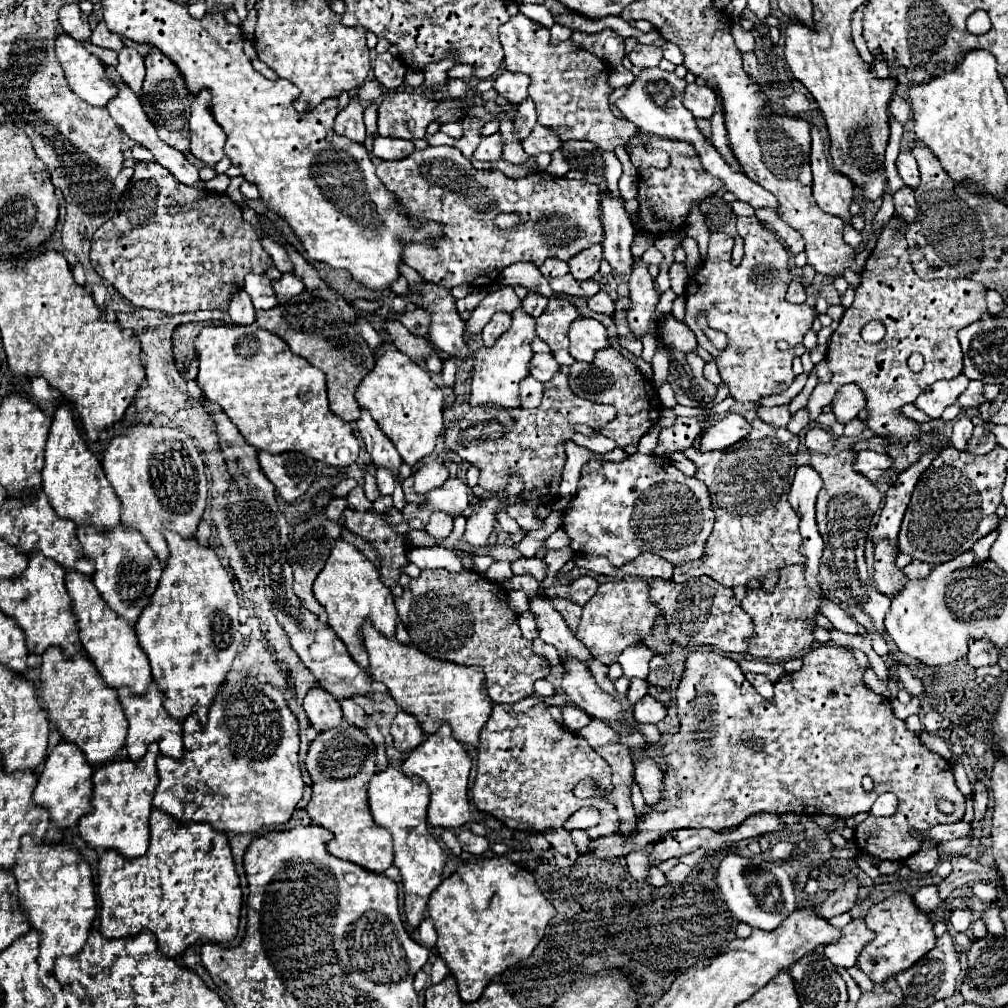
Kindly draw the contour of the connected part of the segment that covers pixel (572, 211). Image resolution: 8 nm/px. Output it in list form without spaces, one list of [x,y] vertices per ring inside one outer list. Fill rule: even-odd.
[[[426,147],[412,151],[410,157],[398,161],[382,161],[376,169],[378,179],[392,191],[408,215],[416,215],[418,219],[430,219],[444,223],[442,239],[436,243],[406,247],[402,253],[402,261],[416,269],[426,281],[452,289],[456,285],[474,285],[486,287],[492,285],[500,271],[516,261],[532,261],[540,267],[548,257],[556,257],[568,261],[578,255],[582,249],[602,243],[604,231],[600,225],[600,191],[590,181],[570,181],[564,177],[554,177],[550,173],[534,171],[522,179],[510,179],[500,171],[480,171],[476,169],[456,147]],[[496,213],[518,213],[522,219],[514,229],[502,231],[494,225]]]

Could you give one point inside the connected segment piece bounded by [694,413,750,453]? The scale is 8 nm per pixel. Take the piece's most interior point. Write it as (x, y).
(732, 428)

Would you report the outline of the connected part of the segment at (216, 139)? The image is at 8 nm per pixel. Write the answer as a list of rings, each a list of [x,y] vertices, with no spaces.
[[[210,89],[198,91],[192,95],[192,115],[190,115],[190,151],[194,153],[196,159],[204,161],[206,165],[216,165],[222,157],[224,157],[224,141],[226,141],[226,133],[218,127],[218,123],[214,121],[214,115],[210,111]]]

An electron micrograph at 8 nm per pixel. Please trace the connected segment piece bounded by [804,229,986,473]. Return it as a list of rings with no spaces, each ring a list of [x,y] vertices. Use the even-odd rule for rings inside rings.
[[[884,229],[880,233],[874,251],[866,259],[860,279],[854,303],[844,311],[840,325],[828,343],[826,363],[832,371],[832,379],[828,383],[818,381],[804,409],[810,419],[816,419],[822,409],[832,403],[842,385],[856,383],[868,399],[868,427],[876,435],[890,439],[892,445],[888,445],[888,455],[894,459],[892,469],[900,473],[916,463],[920,453],[920,427],[916,421],[900,415],[900,407],[914,403],[916,397],[932,383],[940,379],[954,379],[962,373],[958,331],[986,313],[986,287],[972,279],[918,279],[910,267],[906,237],[902,231],[894,229]],[[870,321],[880,321],[886,327],[886,337],[876,345],[870,345],[860,337],[862,327]],[[912,353],[924,355],[924,369],[920,373],[912,373],[906,365],[906,359]]]

